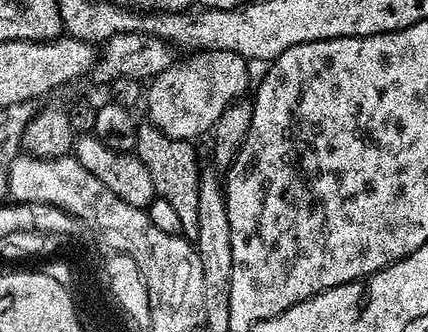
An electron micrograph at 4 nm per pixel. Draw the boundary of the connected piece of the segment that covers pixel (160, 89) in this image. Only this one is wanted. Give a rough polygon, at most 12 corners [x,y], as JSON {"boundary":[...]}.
{"boundary":[[199,51],[153,76],[148,122],[208,136],[246,94],[250,64]]}

